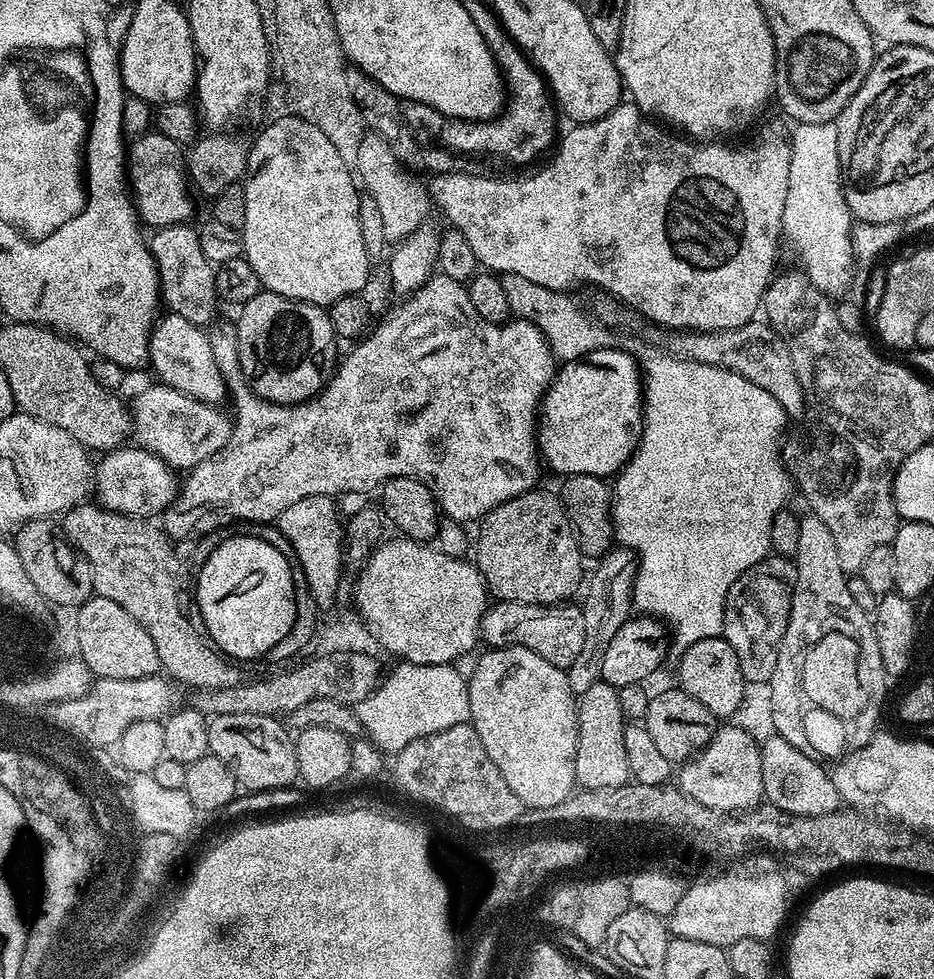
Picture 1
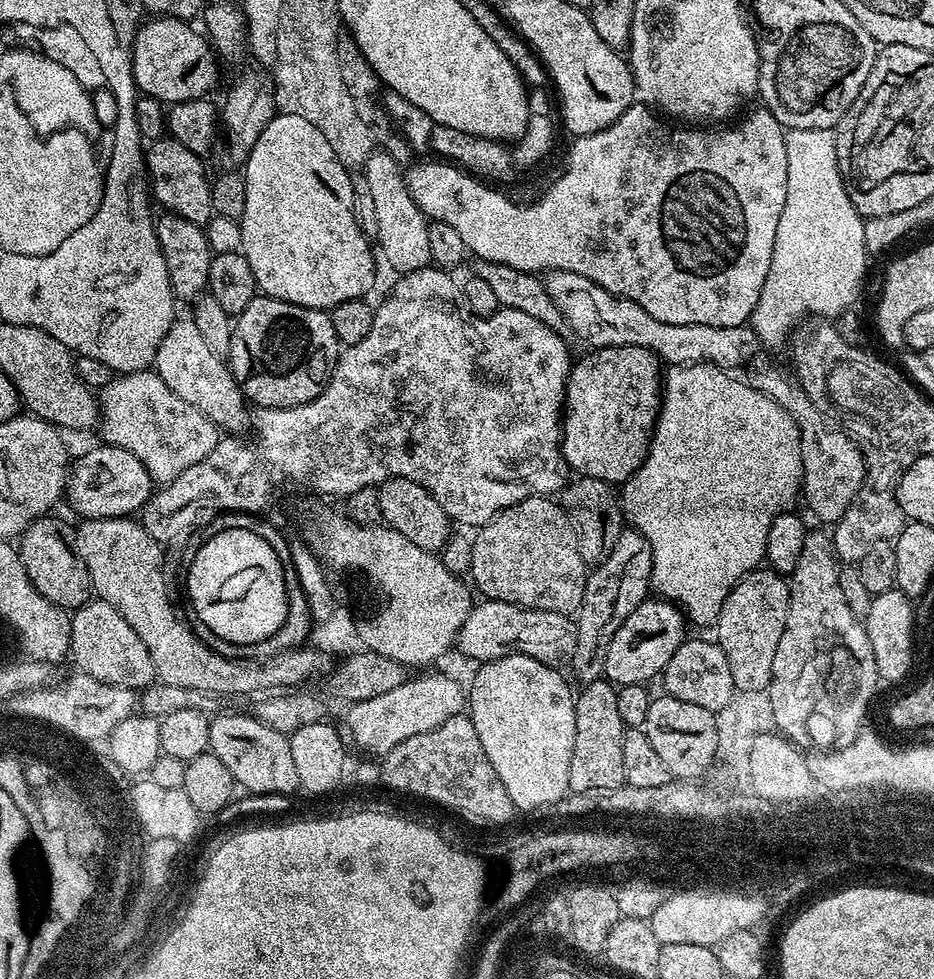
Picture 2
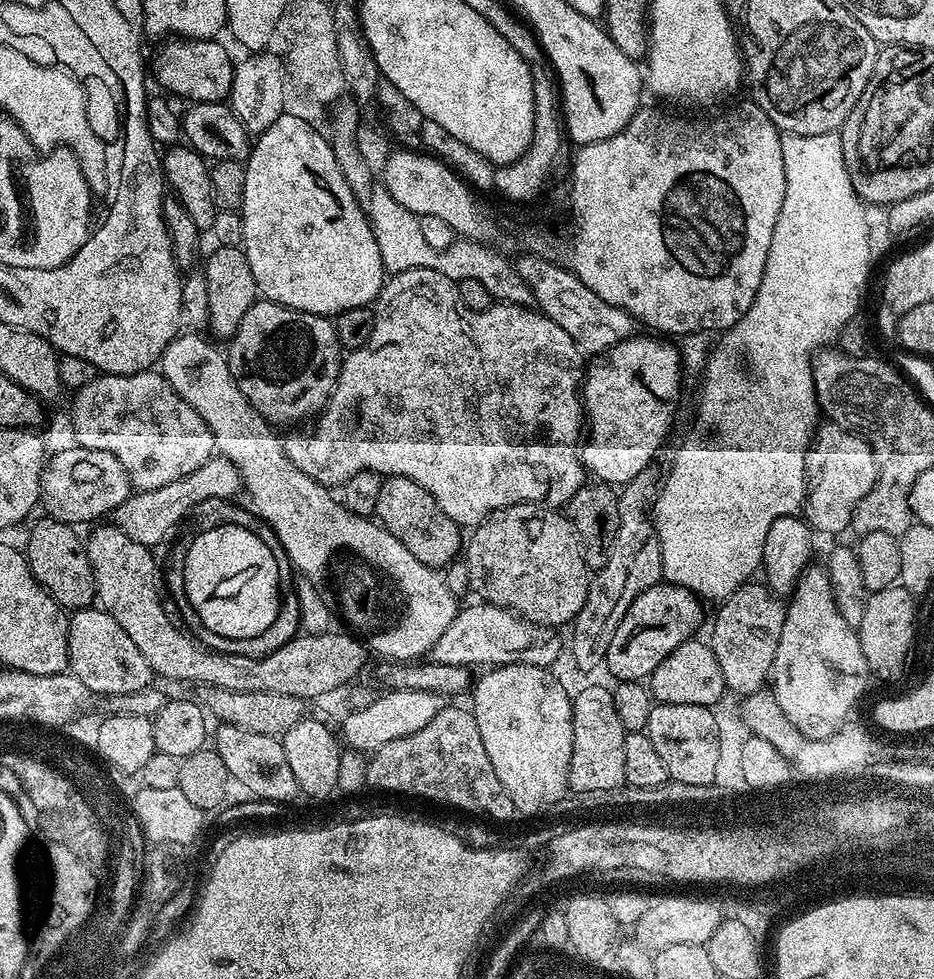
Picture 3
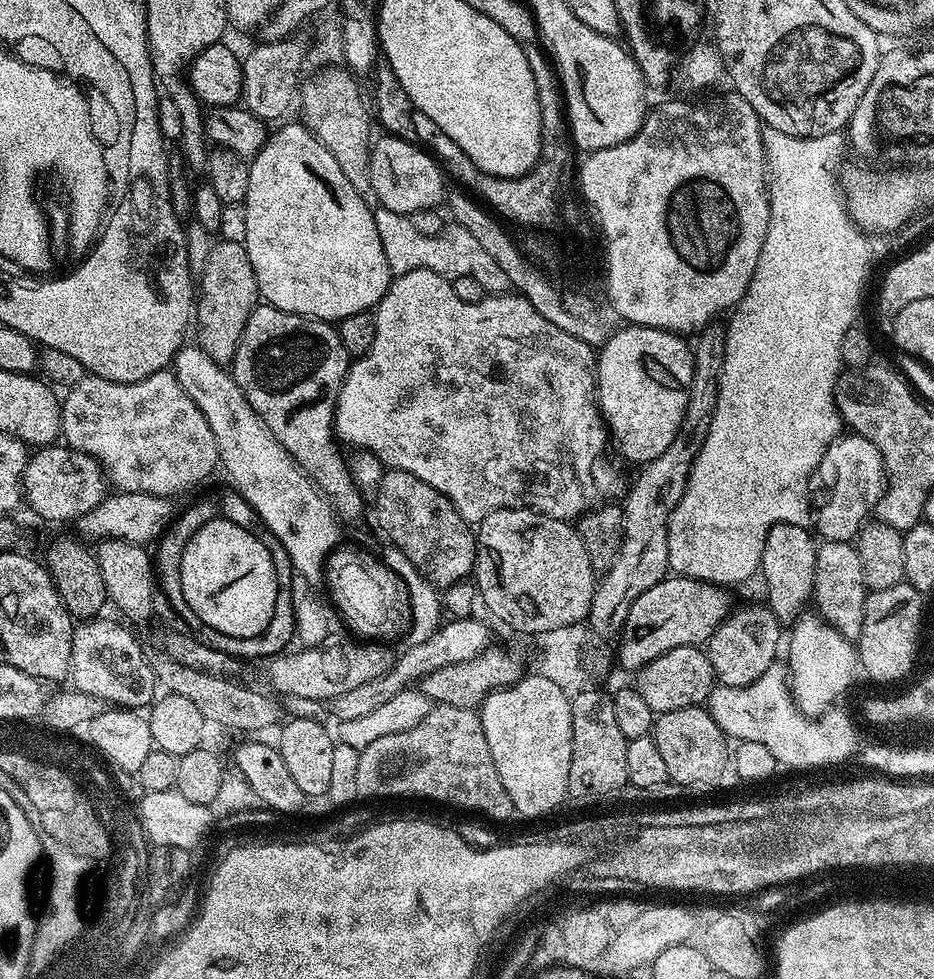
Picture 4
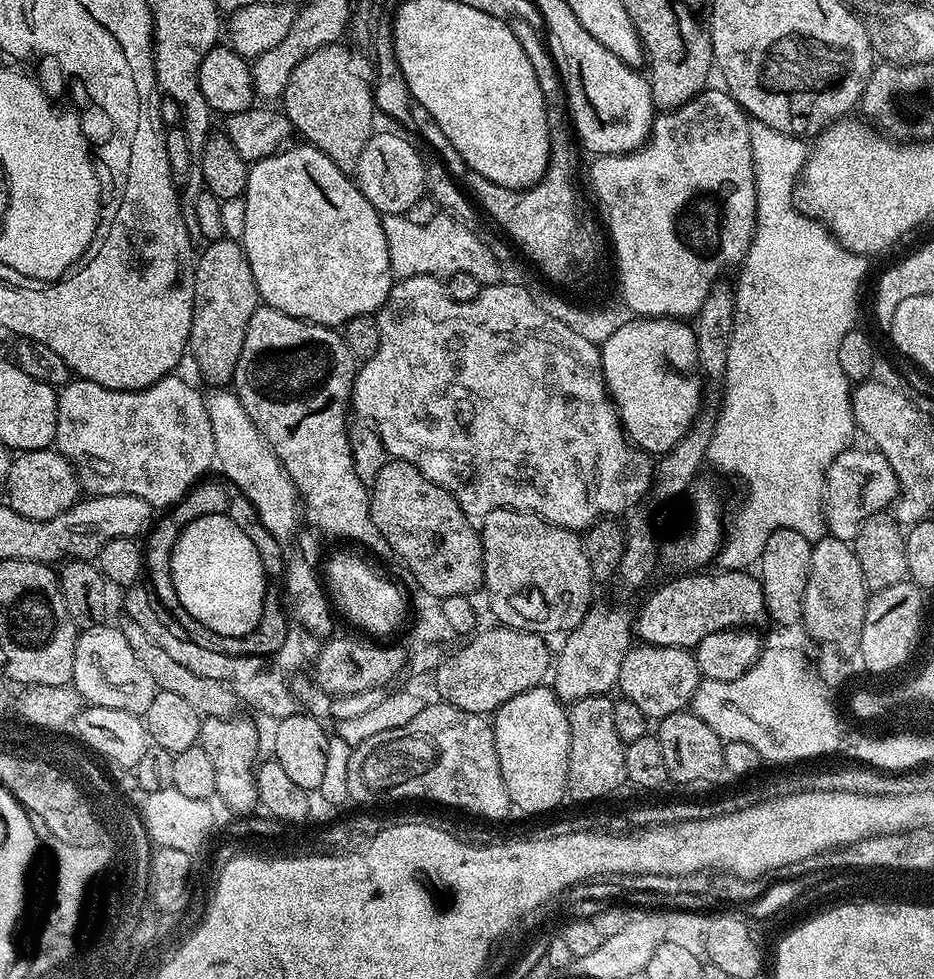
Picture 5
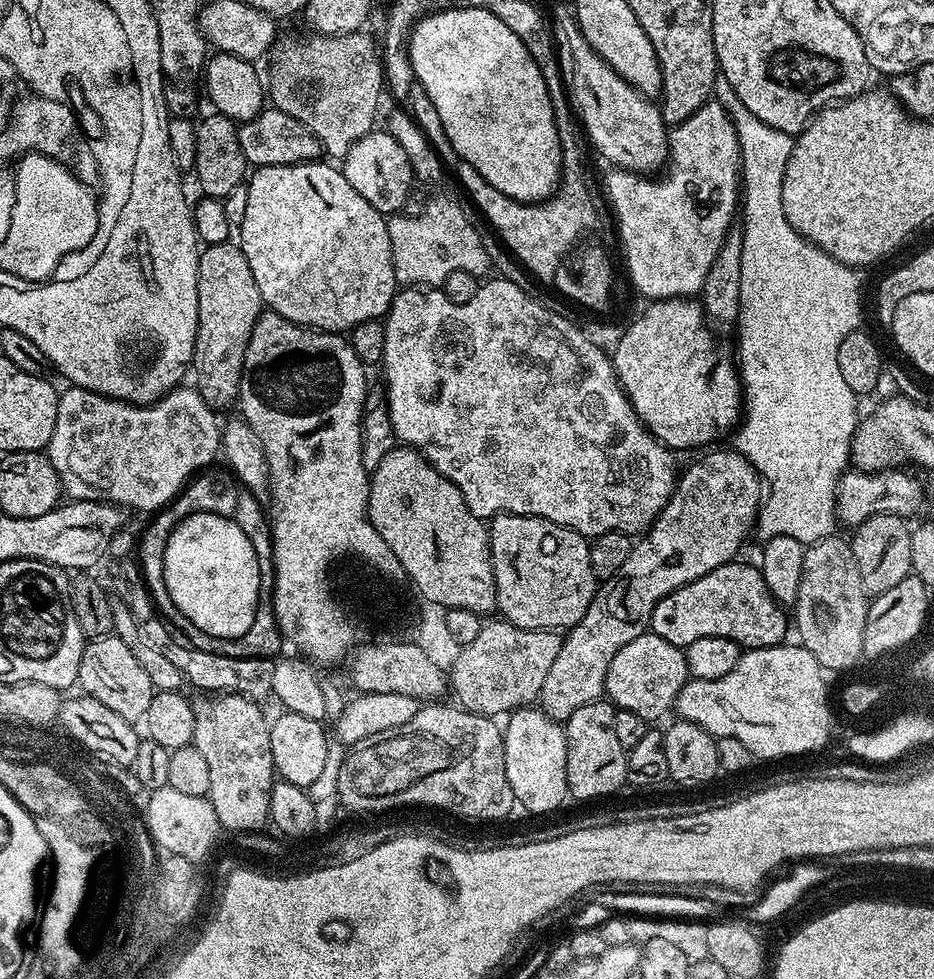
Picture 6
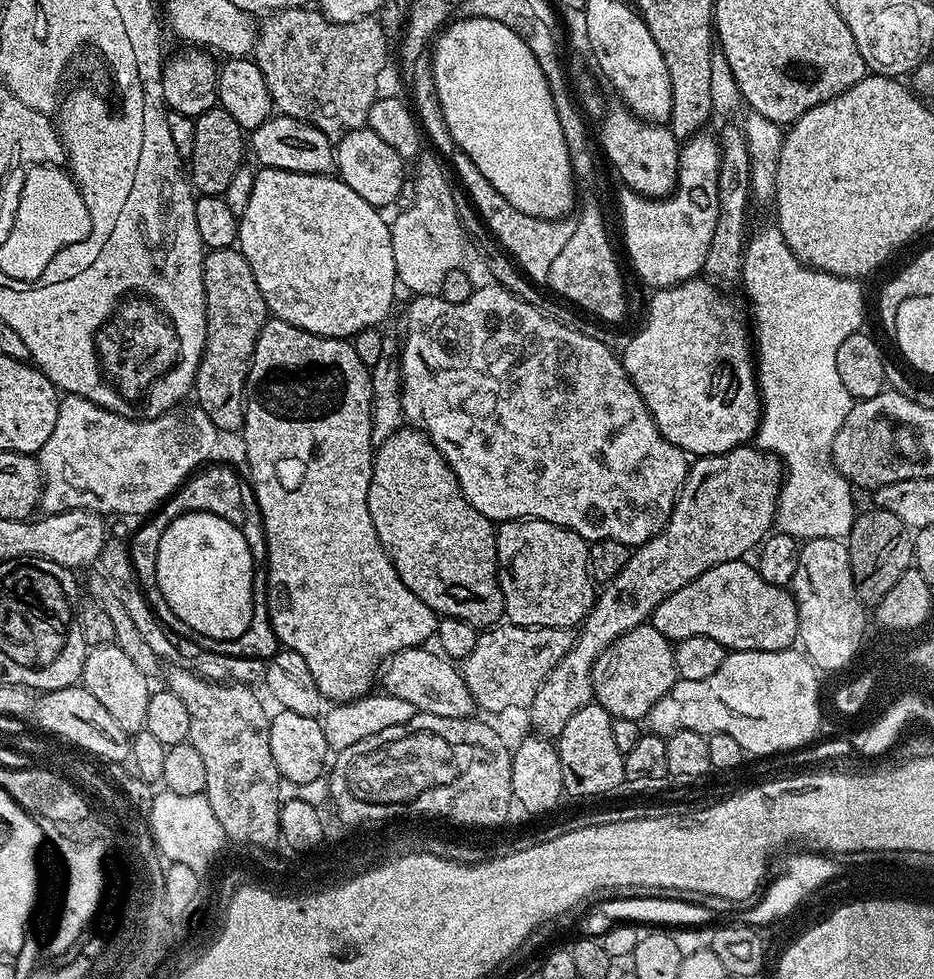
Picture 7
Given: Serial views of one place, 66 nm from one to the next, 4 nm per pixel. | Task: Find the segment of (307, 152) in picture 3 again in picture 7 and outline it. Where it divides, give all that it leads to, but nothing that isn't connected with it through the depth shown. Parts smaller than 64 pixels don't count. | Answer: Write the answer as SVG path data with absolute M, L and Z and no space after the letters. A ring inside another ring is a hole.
M260 168L254 178L254 190L250 190L250 202L246 202L246 210L240 215L240 234L238 247L240 252L250 262L250 270L254 270L254 282L258 282L258 290L262 290L262 298L266 302L269 313L275 319L290 322L290 326L298 326L310 334L319 336L334 336L351 338L362 330L376 328L392 312L392 299L398 293L396 267L394 266L394 246L392 245L392 230L389 221L383 220L381 209L376 208L366 198L358 198L346 182L332 174L302 174L287 172L277 168Z

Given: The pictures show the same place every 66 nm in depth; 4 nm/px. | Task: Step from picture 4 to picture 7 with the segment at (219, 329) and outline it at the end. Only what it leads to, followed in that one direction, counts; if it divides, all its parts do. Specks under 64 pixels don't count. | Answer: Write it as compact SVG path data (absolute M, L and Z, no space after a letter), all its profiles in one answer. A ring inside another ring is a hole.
M239 247L214 248L205 255L204 289L206 290L206 342L196 371L195 403L206 414L206 418L214 422L217 433L239 433L244 426L244 387L248 385L248 371L254 346L258 342L258 334L262 334L262 326L270 318L270 313L262 298L262 290L258 290L258 282L254 282L254 270L250 270L250 262L246 262Z

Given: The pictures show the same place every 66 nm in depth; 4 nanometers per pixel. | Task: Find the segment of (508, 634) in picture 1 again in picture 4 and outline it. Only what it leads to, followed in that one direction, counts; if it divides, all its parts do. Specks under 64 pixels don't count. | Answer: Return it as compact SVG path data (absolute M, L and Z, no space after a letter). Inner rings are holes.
M449 619L447 622L441 623L436 632L430 634L430 638L409 643L409 648L401 656L399 653L393 659L392 668L386 670L386 674L365 682L360 687L360 692L372 695L371 706L383 706L390 698L394 698L394 694L409 691L414 682L423 680L426 674L434 674L434 670L442 670L442 666L454 666L454 662L466 662L478 654L489 651L488 628L482 621L476 619Z

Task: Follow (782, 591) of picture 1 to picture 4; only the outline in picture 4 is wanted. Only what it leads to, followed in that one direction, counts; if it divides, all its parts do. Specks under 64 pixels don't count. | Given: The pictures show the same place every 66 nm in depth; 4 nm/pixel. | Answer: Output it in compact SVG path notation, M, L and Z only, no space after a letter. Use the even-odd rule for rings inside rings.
M760 603L739 608L728 613L728 617L714 630L706 645L717 685L750 686L750 682L762 678L762 674L777 663L776 651L782 648L782 625L767 606Z

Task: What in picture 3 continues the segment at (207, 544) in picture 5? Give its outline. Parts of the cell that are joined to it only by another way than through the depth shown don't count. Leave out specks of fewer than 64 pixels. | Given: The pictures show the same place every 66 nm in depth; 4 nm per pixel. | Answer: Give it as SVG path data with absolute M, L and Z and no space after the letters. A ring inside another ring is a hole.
M216 524L213 528L208 528L205 532L200 532L188 544L188 552L183 553L184 557L184 595L186 597L187 607L198 614L198 618L210 630L214 630L214 634L222 634L222 638L230 638L231 640L245 640L246 638L254 638L258 634L262 634L262 630L270 630L270 622L274 622L274 618L278 618L278 610L280 609L280 579L278 578L278 565L274 562L274 557L270 554L270 549L259 538L259 534L251 527L243 528L240 524Z

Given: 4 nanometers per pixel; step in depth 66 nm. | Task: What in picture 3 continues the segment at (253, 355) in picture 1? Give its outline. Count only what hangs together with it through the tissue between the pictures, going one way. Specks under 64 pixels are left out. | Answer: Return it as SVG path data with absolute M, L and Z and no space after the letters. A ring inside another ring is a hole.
M263 298L257 299L250 310L246 310L246 318L242 318L242 326L238 326L227 345L226 355L234 378L240 381L242 394L246 394L250 406L254 406L254 410L273 426L296 426L299 420L311 421L319 414L334 390L342 363L336 325L329 317L299 312Z

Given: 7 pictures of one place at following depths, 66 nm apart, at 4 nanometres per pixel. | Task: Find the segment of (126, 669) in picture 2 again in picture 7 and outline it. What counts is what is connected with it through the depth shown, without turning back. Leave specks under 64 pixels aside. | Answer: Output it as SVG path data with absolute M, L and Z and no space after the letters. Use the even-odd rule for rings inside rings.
M115 644L91 647L84 657L81 683L109 711L123 732L133 736L143 729L152 686L149 677L142 674L120 647Z

